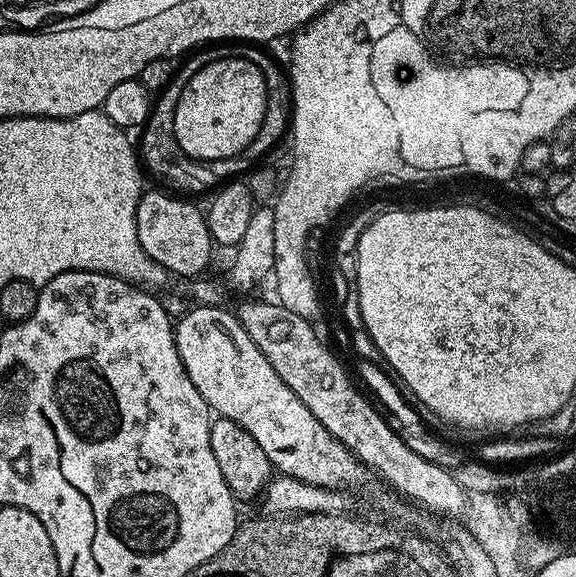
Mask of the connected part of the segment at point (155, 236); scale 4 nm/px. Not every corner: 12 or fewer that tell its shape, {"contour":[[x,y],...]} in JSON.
{"contour":[[143,191],[136,234],[167,273],[198,278],[212,241],[203,209]]}

